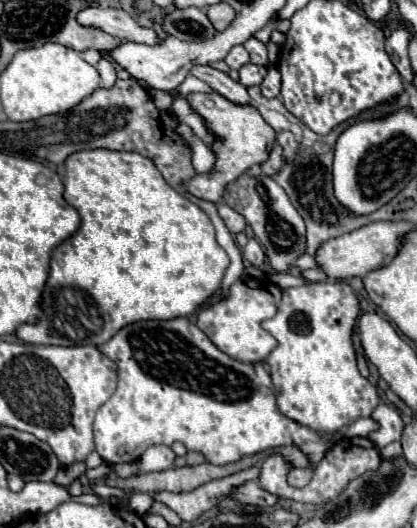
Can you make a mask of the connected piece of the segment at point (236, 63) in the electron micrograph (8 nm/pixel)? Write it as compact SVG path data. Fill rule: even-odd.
M236 45L228 55L226 55L226 65L230 67L230 69L240 69L242 65L246 65L246 63L250 63L250 55L248 55L248 51L242 47L242 45Z

